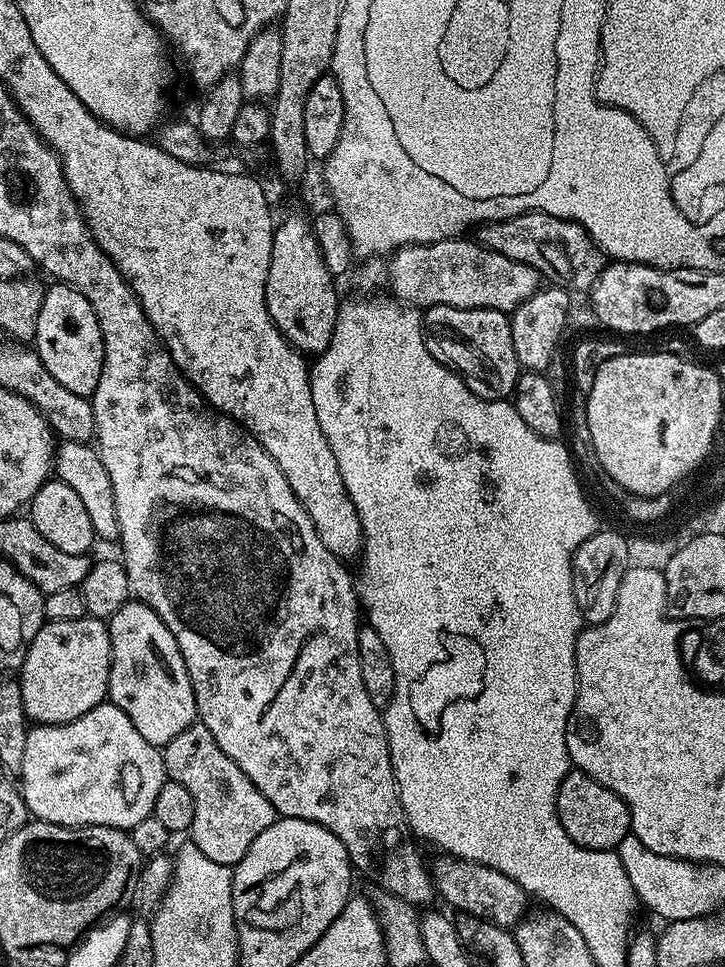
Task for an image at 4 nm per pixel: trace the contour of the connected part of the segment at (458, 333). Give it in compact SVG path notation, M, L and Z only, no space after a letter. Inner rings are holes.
M430 306L423 309L422 323L426 350L456 373L475 396L483 400L508 400L516 391L516 379L522 369L514 354L509 313L489 308Z

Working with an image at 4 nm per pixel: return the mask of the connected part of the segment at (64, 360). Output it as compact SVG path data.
M52 282L52 285L47 285L42 298L42 310L38 310L34 351L40 355L46 370L50 370L50 374L54 374L54 378L58 378L66 390L91 397L92 391L98 386L98 378L102 378L102 330L98 326L94 306L90 306L90 302L86 302L86 298L69 284Z

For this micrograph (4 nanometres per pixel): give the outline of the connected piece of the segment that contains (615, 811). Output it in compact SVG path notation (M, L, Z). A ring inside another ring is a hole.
M569 770L564 781L558 786L556 813L562 830L578 846L595 852L606 852L624 843L632 827L632 815L628 812L626 802L606 786L579 770Z

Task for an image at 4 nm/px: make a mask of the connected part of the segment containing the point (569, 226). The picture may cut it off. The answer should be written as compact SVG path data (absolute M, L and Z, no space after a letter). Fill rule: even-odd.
M523 212L509 220L492 220L475 229L474 239L514 262L522 262L545 277L557 276L569 289L590 290L606 267L606 257L583 224L545 212ZM548 275L548 276L547 276ZM565 280L565 281L564 281Z

